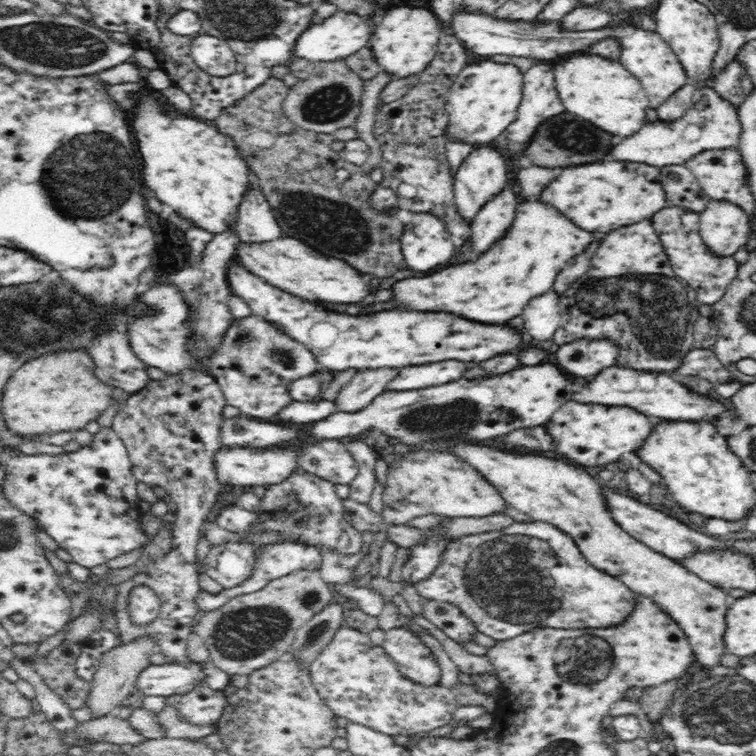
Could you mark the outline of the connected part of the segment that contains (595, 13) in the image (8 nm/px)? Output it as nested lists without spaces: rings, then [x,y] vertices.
[[[584,6],[566,13],[566,16],[559,20],[559,24],[566,32],[586,32],[612,24],[612,16],[614,15],[596,9],[596,6]]]

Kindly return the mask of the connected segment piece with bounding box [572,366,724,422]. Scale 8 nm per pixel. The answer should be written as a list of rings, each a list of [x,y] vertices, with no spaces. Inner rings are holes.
[[[612,366],[602,370],[590,384],[586,384],[580,392],[572,396],[572,400],[582,404],[604,404],[604,406],[628,406],[638,410],[646,416],[658,416],[662,420],[676,420],[676,418],[692,418],[694,422],[710,422],[712,418],[724,412],[720,402],[702,398],[694,392],[688,392],[684,386],[674,382],[670,376],[656,374],[656,372],[638,372],[630,368]]]

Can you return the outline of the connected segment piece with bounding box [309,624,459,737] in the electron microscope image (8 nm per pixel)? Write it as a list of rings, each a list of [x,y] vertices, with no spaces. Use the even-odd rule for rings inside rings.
[[[344,624],[309,670],[312,684],[336,716],[390,737],[442,728],[454,720],[459,705],[451,689],[438,684],[422,686],[402,676],[382,646],[373,645],[368,635]]]

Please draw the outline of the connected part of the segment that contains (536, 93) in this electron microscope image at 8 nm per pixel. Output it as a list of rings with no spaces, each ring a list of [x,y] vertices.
[[[537,62],[523,74],[522,98],[517,110],[517,119],[495,140],[498,151],[507,157],[512,172],[518,168],[518,160],[523,156],[530,140],[534,138],[538,126],[564,112],[564,106],[554,88],[552,66]]]

